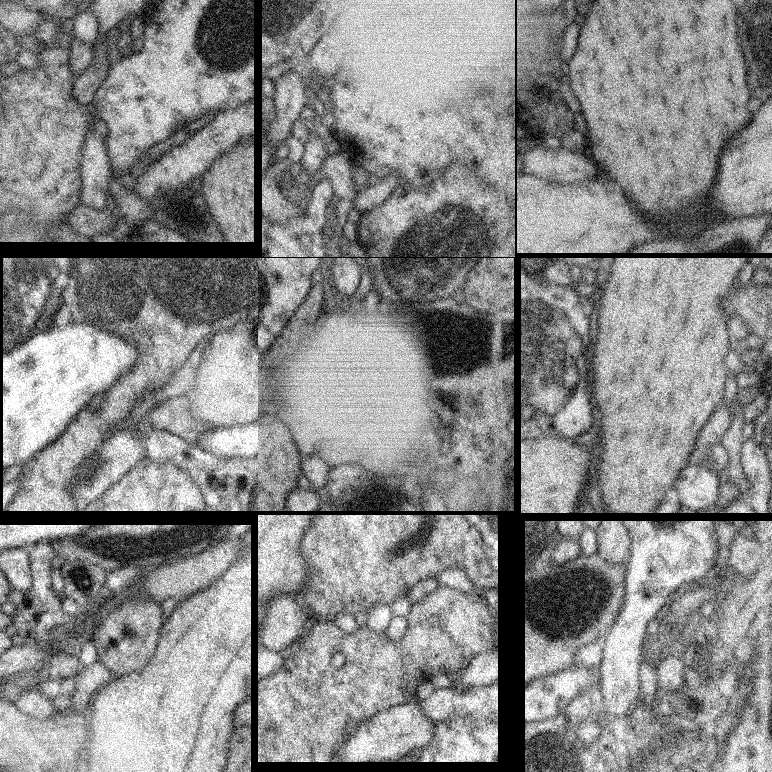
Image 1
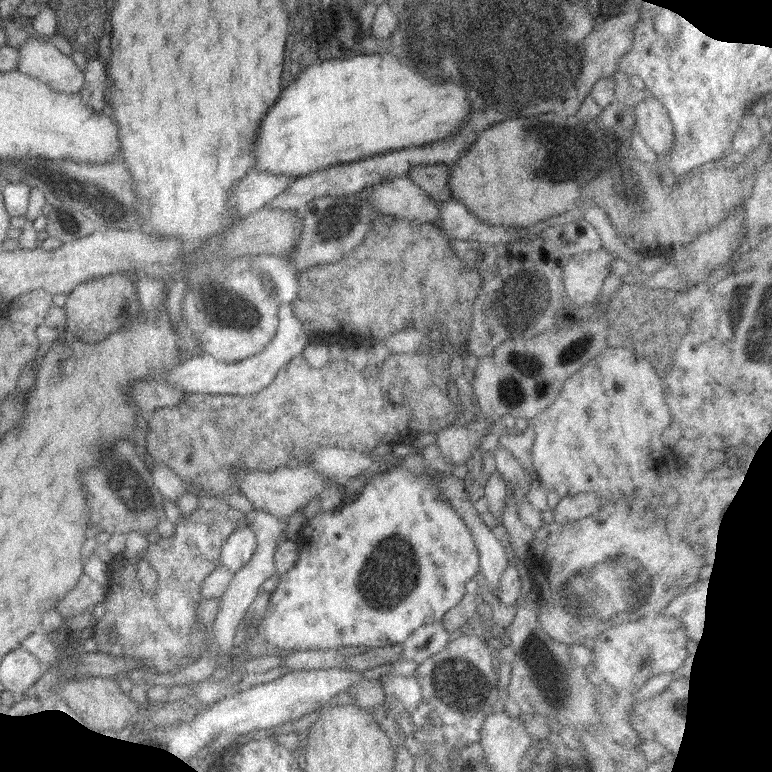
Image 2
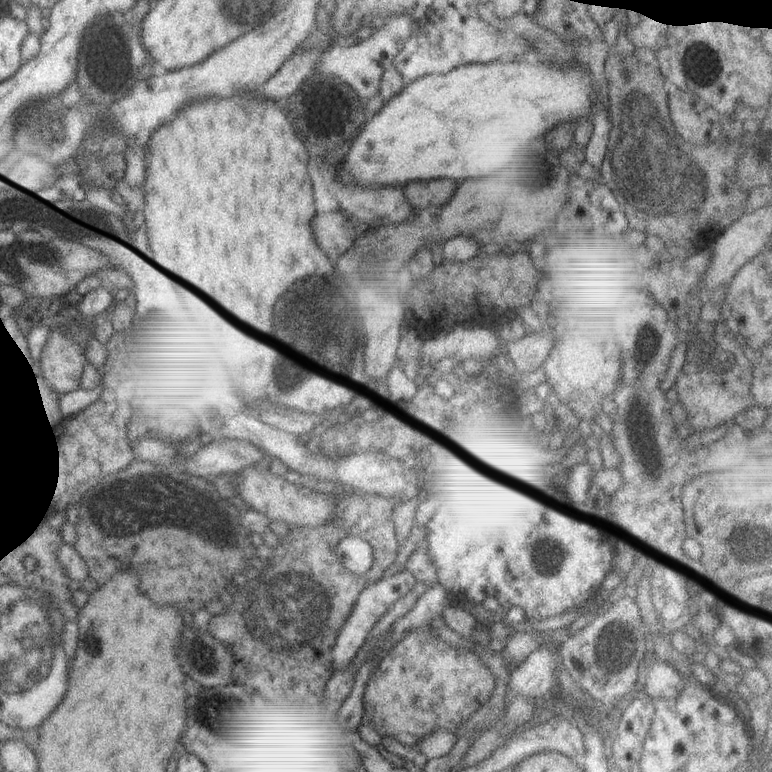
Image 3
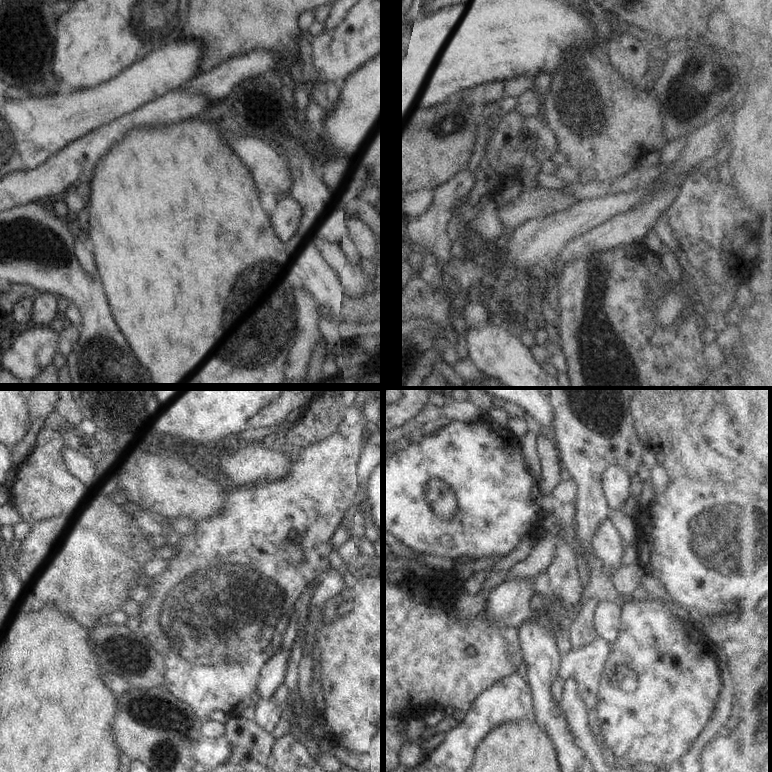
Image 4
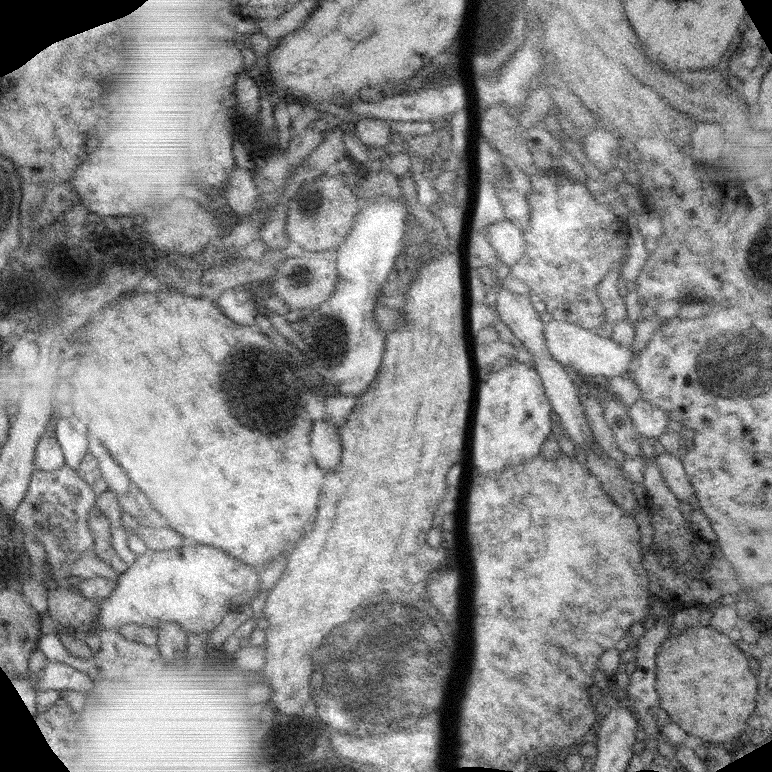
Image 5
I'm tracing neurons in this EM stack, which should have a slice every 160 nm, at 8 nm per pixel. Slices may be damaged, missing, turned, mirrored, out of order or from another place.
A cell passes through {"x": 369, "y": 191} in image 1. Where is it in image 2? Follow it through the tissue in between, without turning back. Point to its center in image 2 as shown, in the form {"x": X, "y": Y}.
{"x": 570, "y": 509}

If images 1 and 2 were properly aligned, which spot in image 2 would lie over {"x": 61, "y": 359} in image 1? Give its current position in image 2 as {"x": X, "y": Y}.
{"x": 357, "y": 97}

